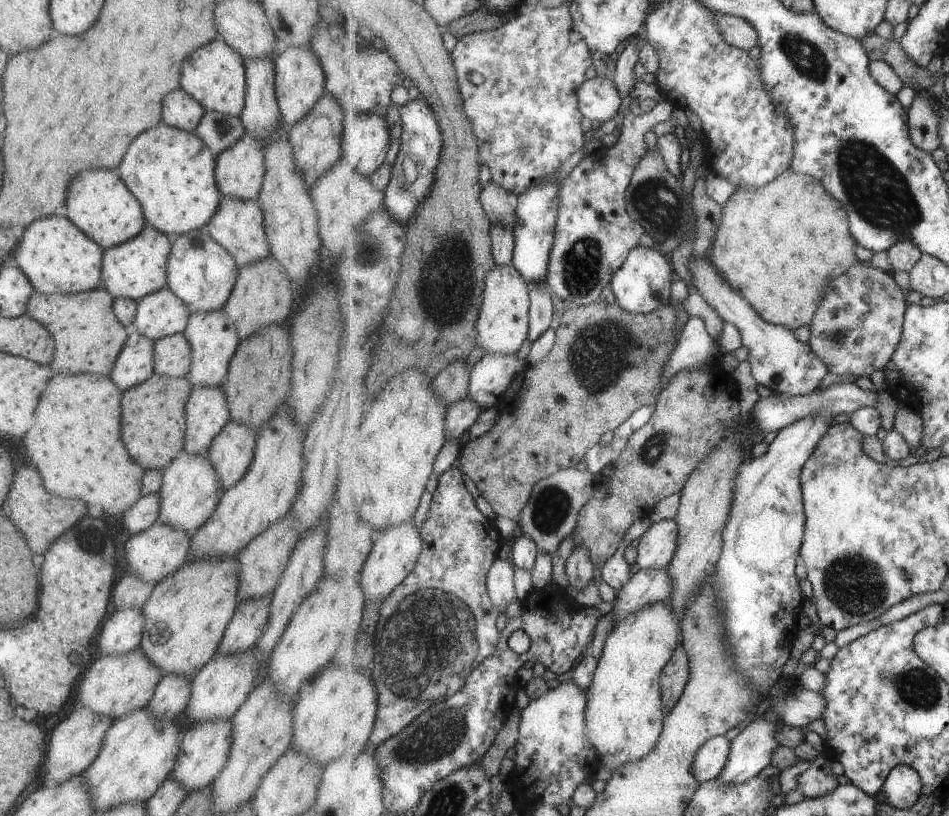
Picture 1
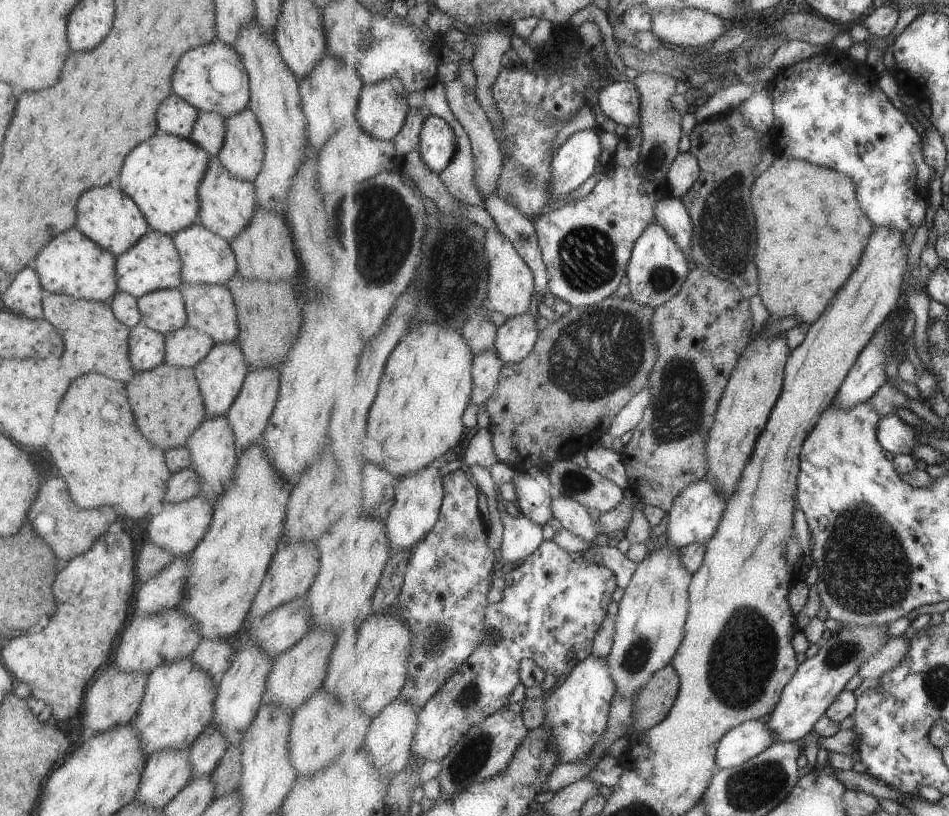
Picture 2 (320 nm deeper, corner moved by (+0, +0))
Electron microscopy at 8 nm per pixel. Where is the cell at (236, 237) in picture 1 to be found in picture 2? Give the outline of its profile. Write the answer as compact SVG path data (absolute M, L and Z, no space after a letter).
M216 156L209 157L208 167L199 181L196 193L199 208L197 222L225 240L236 235L248 223L257 206L253 183L229 174Z

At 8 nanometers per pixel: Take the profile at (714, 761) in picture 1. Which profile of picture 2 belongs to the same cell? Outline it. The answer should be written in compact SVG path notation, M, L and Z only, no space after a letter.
M763 720L744 722L724 736L716 754L716 764L721 769L745 764L772 747L775 742L774 732Z

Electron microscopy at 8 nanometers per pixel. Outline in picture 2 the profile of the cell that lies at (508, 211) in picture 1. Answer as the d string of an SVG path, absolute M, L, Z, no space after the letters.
M460 79L448 82L446 84L446 95L454 115L465 127L470 139L472 140L472 149L474 152L476 166L476 186L483 193L492 193L498 189L499 179L502 176L504 165L504 152L502 144L496 135L496 128L490 119L488 112L483 108L476 95L476 89L469 89Z

